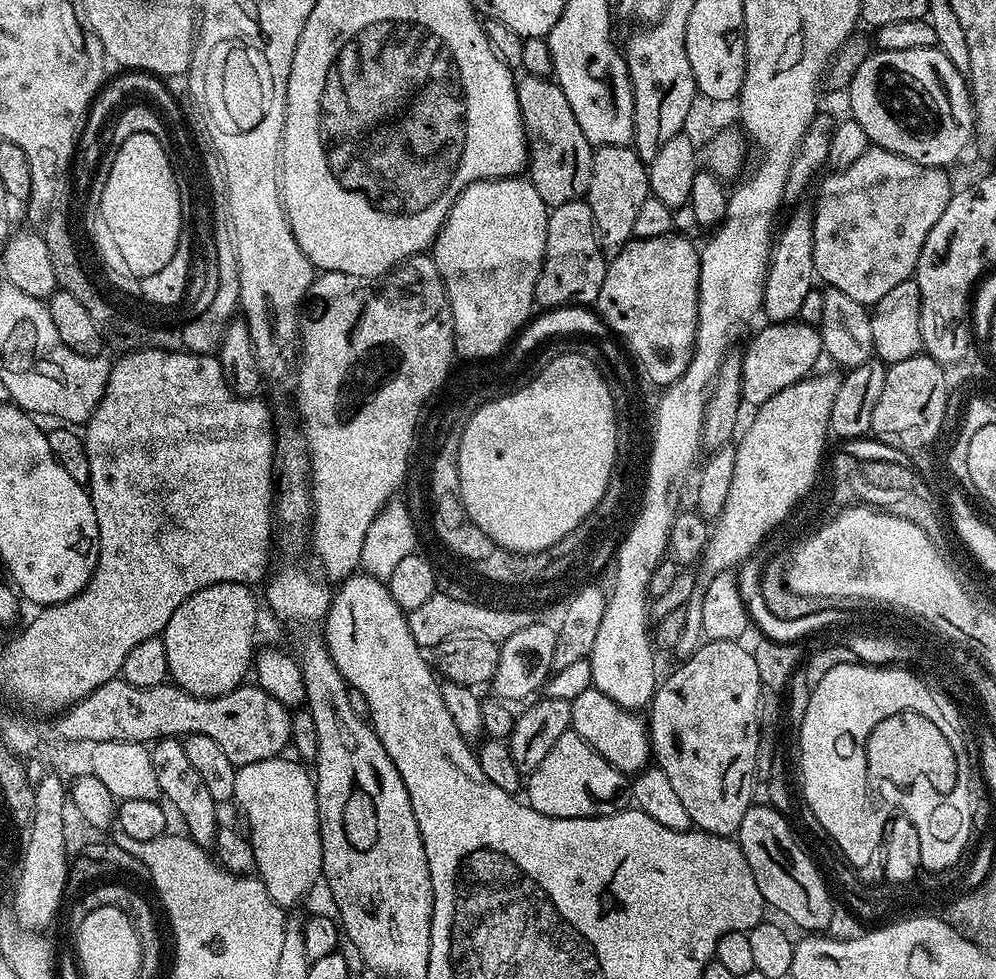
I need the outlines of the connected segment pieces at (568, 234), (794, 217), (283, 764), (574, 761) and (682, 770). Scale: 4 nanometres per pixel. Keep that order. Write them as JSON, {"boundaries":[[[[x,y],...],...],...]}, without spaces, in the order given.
{"boundaries":[[[[587,199],[566,202],[566,206],[551,209],[544,261],[536,283],[535,303],[544,310],[565,308],[568,305],[595,305],[607,269],[606,257],[598,246],[594,218],[590,214]]],[[[796,206],[792,213],[788,216],[788,222],[784,226],[784,230],[779,231],[778,237],[775,239],[775,242],[772,245],[772,255],[768,258],[768,273],[764,279],[764,303],[762,305],[763,315],[768,315],[767,319],[774,324],[787,324],[789,322],[795,321],[800,315],[800,309],[802,307],[802,302],[805,301],[806,294],[809,294],[810,291],[814,288],[814,285],[817,283],[818,277],[816,275],[816,267],[814,266],[814,218],[812,217],[813,209],[800,208],[804,206]]],[[[277,758],[274,760],[263,760],[262,762],[250,762],[237,767],[236,777],[234,778],[234,800],[240,803],[240,808],[244,811],[244,816],[248,819],[248,832],[254,850],[254,858],[256,859],[255,875],[266,886],[266,890],[270,894],[270,898],[274,898],[274,902],[279,904],[281,908],[291,909],[291,904],[296,904],[312,887],[315,886],[316,880],[321,879],[324,871],[324,863],[322,862],[322,842],[320,841],[320,811],[316,805],[316,786],[313,777],[310,775],[303,763],[297,762],[295,759],[284,760],[285,758]]],[[[566,731],[546,758],[539,762],[526,780],[527,803],[547,816],[577,820],[591,816],[609,816],[625,811],[633,803],[632,783],[627,775],[598,754],[582,737]]],[[[734,640],[701,643],[696,652],[680,664],[681,668],[659,681],[650,701],[652,713],[646,716],[655,763],[670,778],[691,823],[699,831],[729,838],[739,833],[746,810],[753,807],[752,783],[760,734],[762,685],[751,651],[742,645]]]]}

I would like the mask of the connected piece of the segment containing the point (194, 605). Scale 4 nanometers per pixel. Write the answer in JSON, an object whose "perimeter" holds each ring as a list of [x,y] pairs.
{"perimeter":[[[216,583],[195,592],[174,610],[163,630],[162,639],[166,646],[169,677],[177,687],[195,696],[212,699],[232,692],[245,681],[245,675],[247,672],[249,675],[254,660],[254,632],[258,622],[258,608],[253,592],[249,585],[242,583]]]}

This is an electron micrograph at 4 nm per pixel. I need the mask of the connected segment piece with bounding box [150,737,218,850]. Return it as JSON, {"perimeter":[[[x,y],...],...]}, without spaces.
{"perimeter":[[[164,737],[151,747],[150,755],[156,768],[156,777],[163,799],[166,798],[184,820],[189,839],[195,841],[200,848],[211,849],[215,845],[218,831],[218,823],[216,824],[218,805],[216,800],[212,799],[203,779],[199,777],[198,770],[191,765],[183,743],[177,737]]]}

